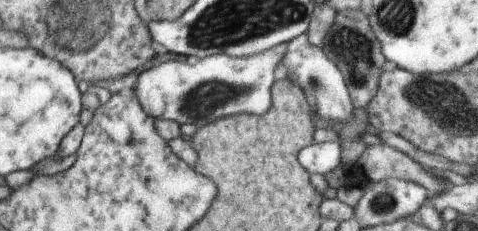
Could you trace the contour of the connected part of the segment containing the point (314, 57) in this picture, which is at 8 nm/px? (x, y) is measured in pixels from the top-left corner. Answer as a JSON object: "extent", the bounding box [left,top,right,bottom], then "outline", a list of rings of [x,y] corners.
{"extent":[283,33,354,123],"outline":[[[302,33],[302,35],[294,37],[292,41],[288,41],[283,64],[288,69],[286,77],[304,91],[309,105],[316,106],[316,115],[320,119],[332,121],[332,123],[350,123],[352,121],[354,107],[350,101],[343,74],[330,59],[326,58],[320,48],[309,43],[307,33]]]}

